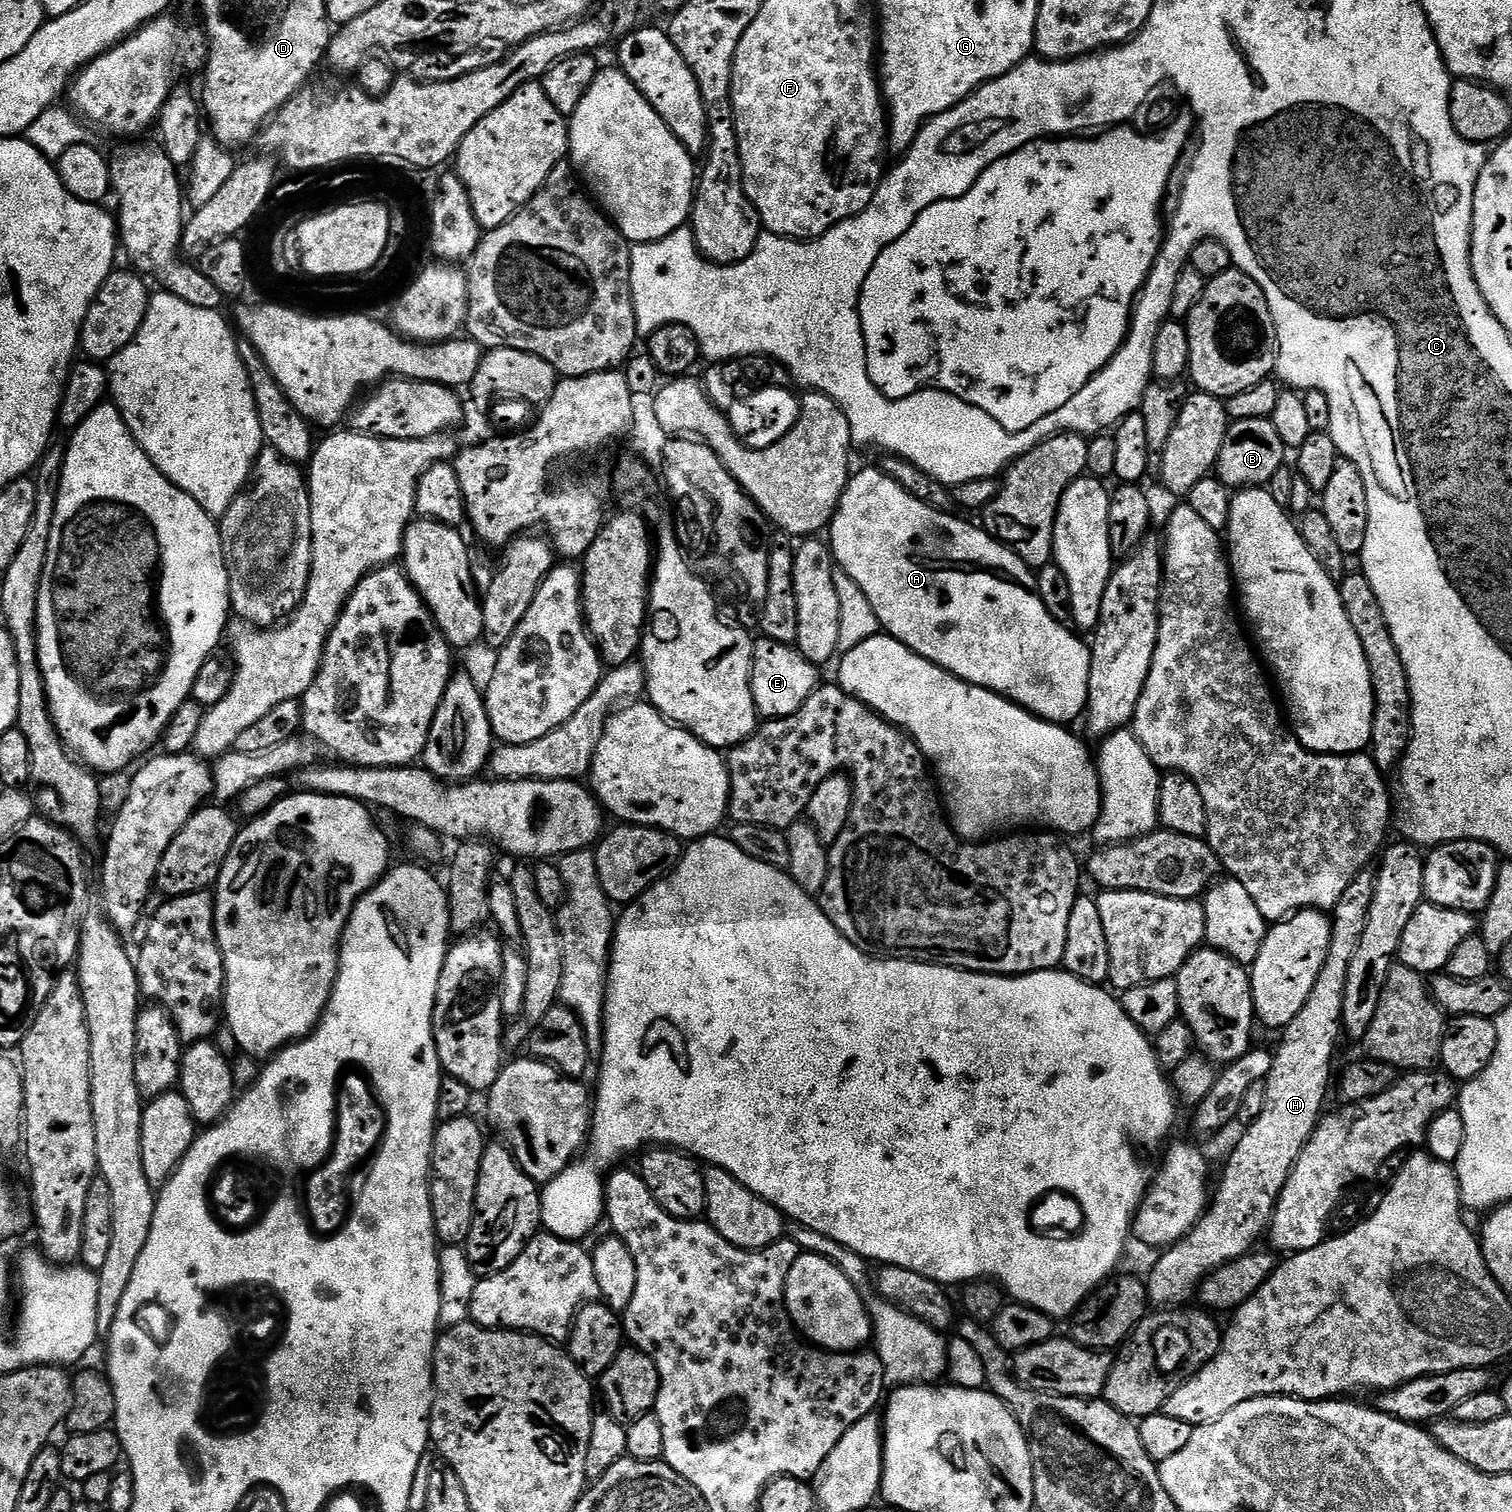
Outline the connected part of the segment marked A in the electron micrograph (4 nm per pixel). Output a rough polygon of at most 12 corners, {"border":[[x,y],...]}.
{"border":[[879,467],[832,513],[881,629],[1052,724],[1092,649],[1033,569]]}

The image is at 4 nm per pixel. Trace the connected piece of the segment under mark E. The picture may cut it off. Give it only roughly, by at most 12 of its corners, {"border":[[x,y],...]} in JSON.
{"border":[[793,645],[752,646],[752,693],[770,720],[794,714],[821,683]]}

